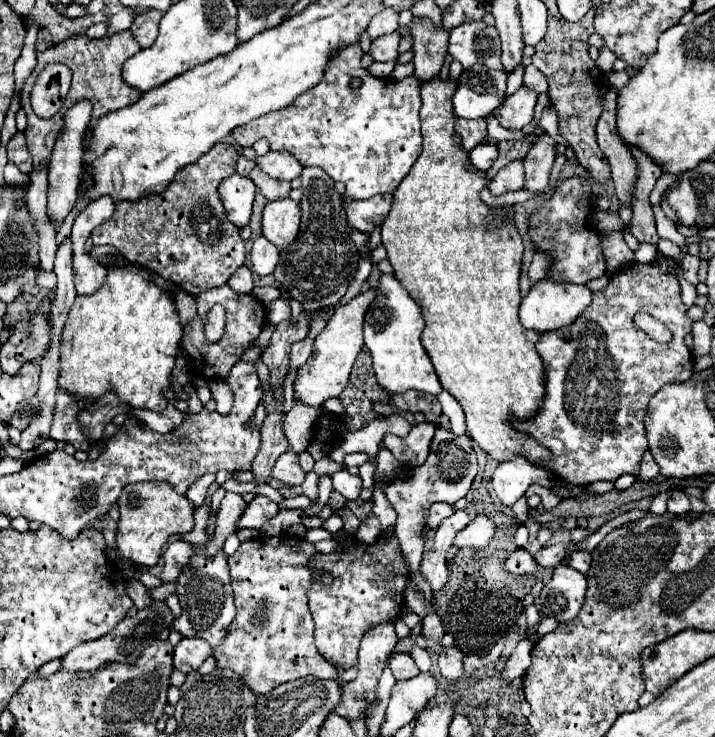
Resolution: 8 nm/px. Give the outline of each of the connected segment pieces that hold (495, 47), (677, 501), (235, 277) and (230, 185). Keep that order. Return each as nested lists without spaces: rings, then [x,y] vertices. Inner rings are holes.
[[[468,22],[456,26],[450,32],[448,52],[466,70],[472,68],[478,60],[488,68],[504,70],[500,62],[500,36],[494,26],[484,22]]]
[[[676,490],[672,494],[672,498],[668,500],[668,512],[676,514],[676,516],[680,516],[680,514],[684,516],[684,514],[690,512],[690,500],[688,500],[688,496],[682,490]]]
[[[240,266],[240,268],[232,274],[232,278],[228,280],[228,286],[230,286],[232,290],[240,292],[240,294],[250,294],[252,288],[254,288],[254,284],[252,284],[252,272],[250,272],[246,266]]]
[[[232,174],[220,182],[220,200],[226,208],[228,220],[238,228],[246,226],[250,220],[254,192],[256,186],[252,184],[252,180],[240,174]]]

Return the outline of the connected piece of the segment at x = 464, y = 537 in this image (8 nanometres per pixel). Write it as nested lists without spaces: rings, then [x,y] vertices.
[[[476,516],[466,528],[458,532],[454,546],[484,548],[492,536],[494,536],[494,522],[486,516]]]

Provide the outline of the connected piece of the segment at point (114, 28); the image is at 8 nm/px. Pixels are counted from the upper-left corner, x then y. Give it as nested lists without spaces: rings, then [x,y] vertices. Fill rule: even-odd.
[[[122,8],[118,14],[114,14],[108,20],[108,34],[120,32],[120,30],[128,30],[132,20],[134,20],[134,16],[136,16],[136,12],[132,12],[132,8]]]

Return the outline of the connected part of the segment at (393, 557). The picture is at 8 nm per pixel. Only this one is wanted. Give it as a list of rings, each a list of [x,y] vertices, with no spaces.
[[[396,536],[390,540],[378,540],[374,544],[348,540],[344,548],[344,554],[318,554],[312,558],[310,566],[330,572],[334,576],[334,582],[330,586],[324,586],[320,582],[312,584],[308,590],[308,600],[316,622],[314,638],[318,652],[334,666],[350,668],[356,664],[362,636],[380,622],[386,622],[394,616],[398,618],[404,610],[408,568],[402,560]]]

